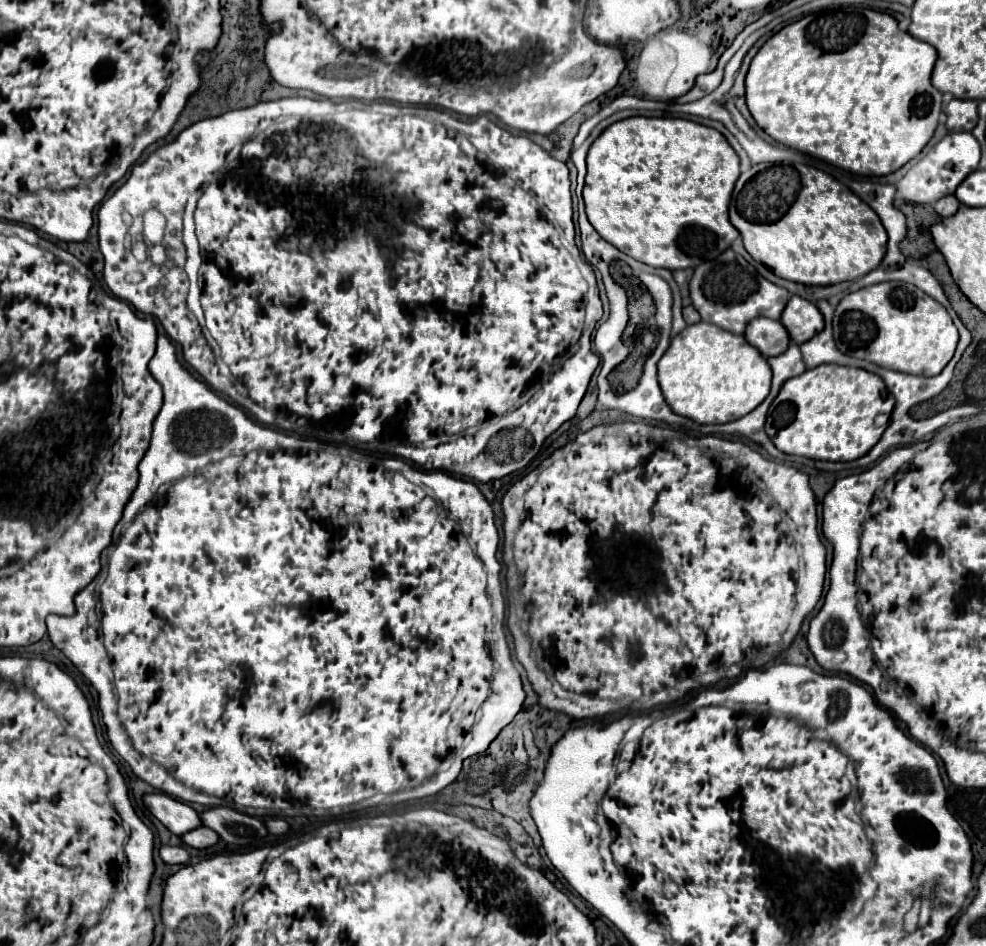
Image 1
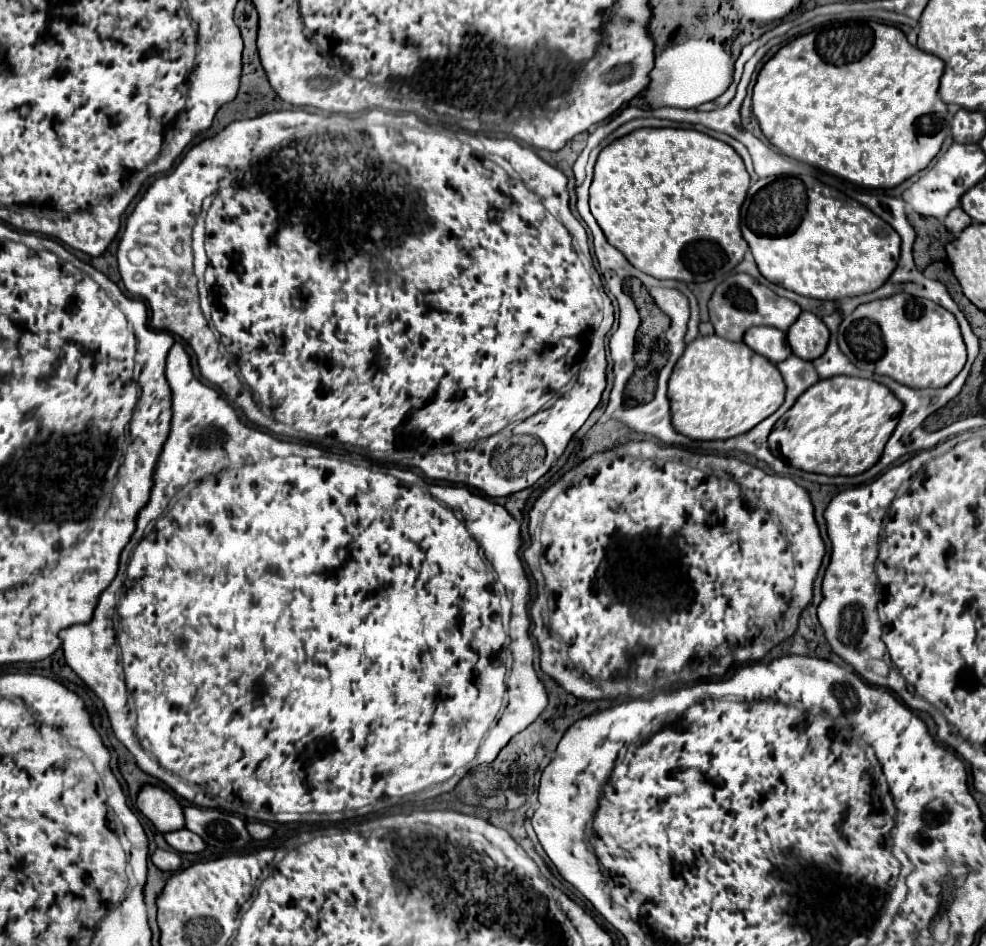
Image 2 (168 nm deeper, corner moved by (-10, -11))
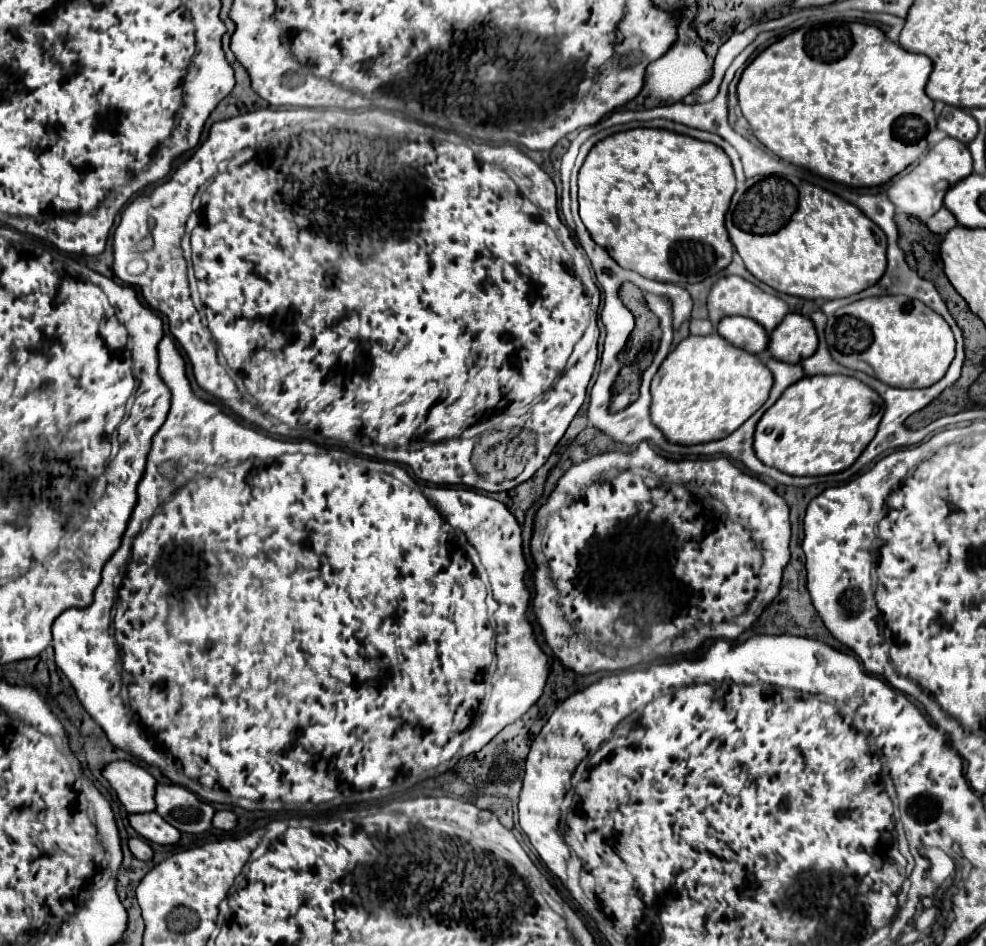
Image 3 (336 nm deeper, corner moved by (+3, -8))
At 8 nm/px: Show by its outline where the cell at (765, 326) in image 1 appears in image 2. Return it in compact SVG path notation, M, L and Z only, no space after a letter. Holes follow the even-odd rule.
M751 327L743 341L771 363L781 363L793 353L791 347L787 347L787 335L775 327Z

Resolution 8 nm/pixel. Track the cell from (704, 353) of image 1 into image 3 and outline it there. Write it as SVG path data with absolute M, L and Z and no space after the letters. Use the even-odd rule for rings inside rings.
M718 334L688 336L668 354L668 358L662 362L662 366L652 378L650 418L652 424L660 428L666 440L672 444L692 446L692 444L714 442L738 430L768 400L770 388L772 388L770 370L766 368L764 360L758 358L756 354L732 346Z

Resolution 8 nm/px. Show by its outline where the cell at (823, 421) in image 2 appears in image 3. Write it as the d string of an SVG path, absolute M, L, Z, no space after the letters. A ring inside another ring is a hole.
M806 376L786 388L754 432L756 456L792 476L822 476L850 468L874 438L884 414L882 398L850 376Z

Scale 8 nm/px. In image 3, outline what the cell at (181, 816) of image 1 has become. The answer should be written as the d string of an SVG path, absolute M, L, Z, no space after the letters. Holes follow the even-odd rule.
M114 760L102 768L102 776L110 782L118 800L130 814L152 812L156 808L154 806L156 780L144 768L128 760Z

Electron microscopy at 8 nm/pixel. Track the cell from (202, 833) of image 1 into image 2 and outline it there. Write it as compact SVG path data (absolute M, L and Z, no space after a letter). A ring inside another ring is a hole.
M181 829L181 831L173 831L173 833L167 833L165 835L167 843L179 851L179 853L201 853L205 851L205 843L203 839L199 839L199 835L187 831L187 829Z

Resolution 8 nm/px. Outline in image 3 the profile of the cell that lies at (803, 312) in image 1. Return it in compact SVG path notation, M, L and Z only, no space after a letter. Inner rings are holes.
M788 314L778 328L772 330L768 340L768 354L786 364L800 364L814 354L818 346L812 320L800 314Z

